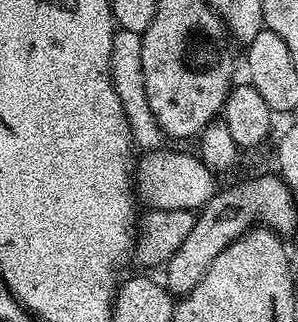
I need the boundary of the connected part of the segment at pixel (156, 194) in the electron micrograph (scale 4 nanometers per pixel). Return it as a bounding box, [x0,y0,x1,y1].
[133,150,217,212]

